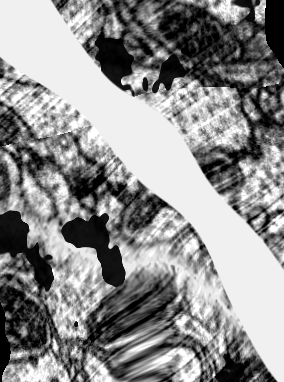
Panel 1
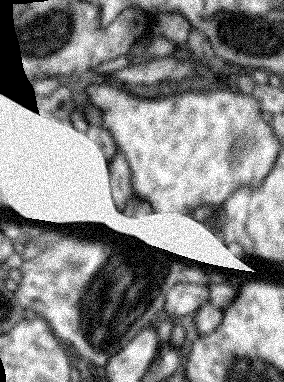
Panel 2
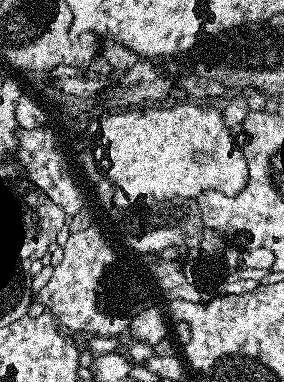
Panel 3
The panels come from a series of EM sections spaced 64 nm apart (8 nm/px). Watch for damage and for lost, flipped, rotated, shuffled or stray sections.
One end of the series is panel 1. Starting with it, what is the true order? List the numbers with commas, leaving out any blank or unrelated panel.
1, 2, 3

